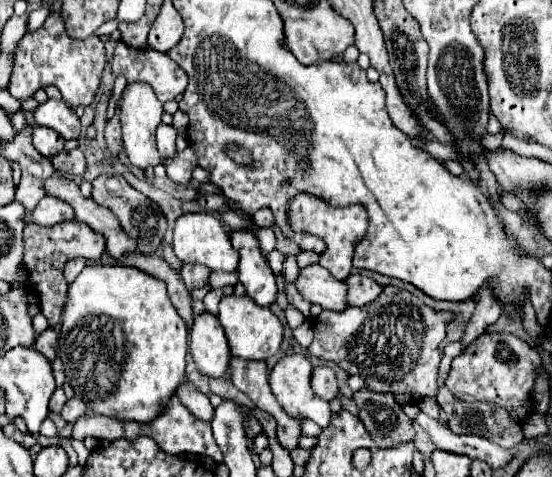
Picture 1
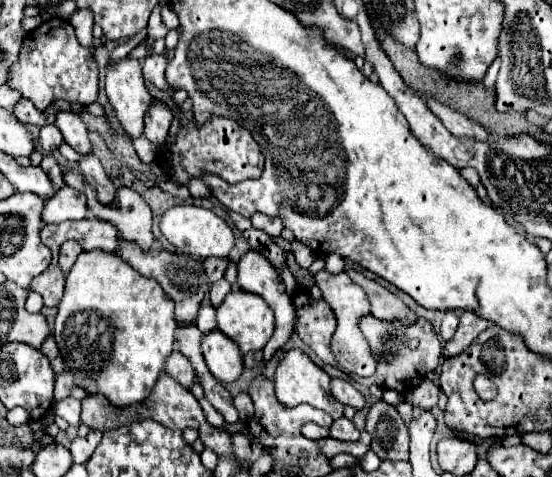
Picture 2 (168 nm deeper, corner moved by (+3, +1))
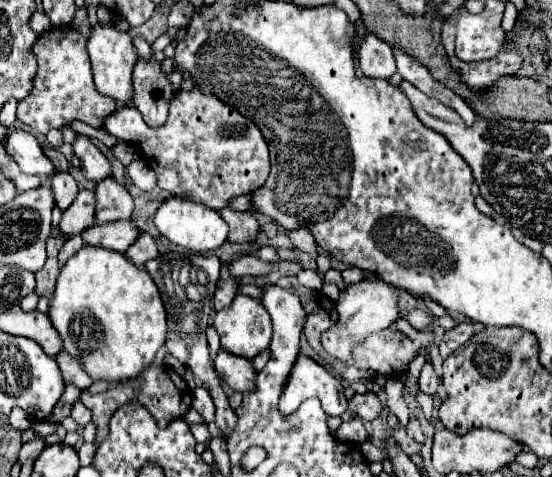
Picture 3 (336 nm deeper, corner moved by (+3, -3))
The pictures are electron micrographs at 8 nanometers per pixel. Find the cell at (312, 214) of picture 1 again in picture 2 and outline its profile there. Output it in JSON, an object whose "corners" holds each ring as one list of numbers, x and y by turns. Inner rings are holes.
{"corners":[[329,254,327,258,325,258,325,270,327,272,331,272,331,274,339,274,339,272,343,272,345,270,345,260,341,258,341,256,337,256,337,254]]}

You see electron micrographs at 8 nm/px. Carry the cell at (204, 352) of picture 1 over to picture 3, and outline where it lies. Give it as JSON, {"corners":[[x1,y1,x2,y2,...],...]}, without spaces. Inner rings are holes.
{"corners":[[219,350,213,366,217,374,223,378,223,382,231,386,235,392,249,392,251,388,255,388,255,370,249,360,243,360,241,356]]}

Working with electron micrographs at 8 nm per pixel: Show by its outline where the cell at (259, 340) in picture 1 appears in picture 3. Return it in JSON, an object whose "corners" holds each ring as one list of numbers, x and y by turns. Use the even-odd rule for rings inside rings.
{"corners":[[237,294,235,300,231,302,231,306,217,312,217,316,213,318,213,326,221,338,221,348,231,354,243,356,243,358,253,358,259,352,267,350,271,344,271,332,273,332,271,318,265,312,263,304,251,296]]}

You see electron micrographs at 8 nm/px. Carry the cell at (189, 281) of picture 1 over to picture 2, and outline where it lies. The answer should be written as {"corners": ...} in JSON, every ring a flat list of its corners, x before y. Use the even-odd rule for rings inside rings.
{"corners":[[225,256,223,260,219,260,219,258,207,258,207,260,203,260,203,266,205,266,207,278,211,282,217,282,217,280,223,278,223,274,225,274,225,270,229,266,229,256]]}

